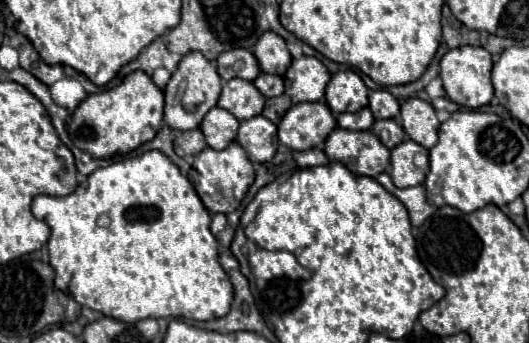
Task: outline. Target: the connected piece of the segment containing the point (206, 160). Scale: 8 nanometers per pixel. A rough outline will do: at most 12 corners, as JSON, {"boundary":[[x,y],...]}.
{"boundary":[[233,142],[193,158],[189,180],[209,212],[239,208],[255,180]]}

